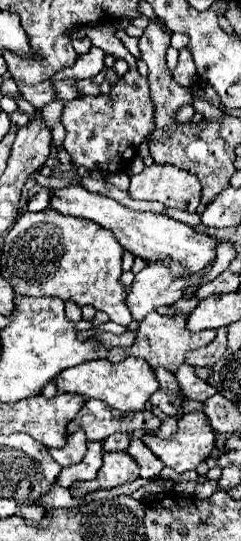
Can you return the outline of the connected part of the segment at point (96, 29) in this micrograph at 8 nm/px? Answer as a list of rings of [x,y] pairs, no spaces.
[[[95,24],[95,26],[89,26],[89,28],[87,28],[87,36],[91,38],[93,46],[103,48],[105,52],[107,52],[107,48],[109,48],[109,52],[111,52],[115,58],[125,58],[130,69],[136,68],[137,60],[135,60],[135,58],[129,54],[129,50],[121,44],[121,40],[117,38],[115,32],[117,32],[117,28],[115,28],[113,24]]]

